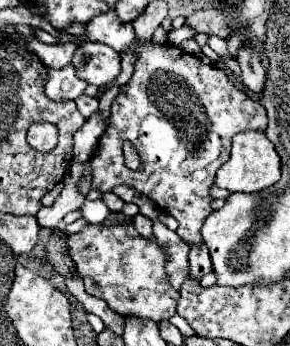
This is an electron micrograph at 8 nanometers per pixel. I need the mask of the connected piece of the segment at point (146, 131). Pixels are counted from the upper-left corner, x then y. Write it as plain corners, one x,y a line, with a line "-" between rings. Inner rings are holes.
136,39
130,49
138,51
136,71
132,79
128,81
126,89
114,99
112,109
110,109
110,125
98,143
94,157
90,159
92,189
106,193
118,185
132,187
140,195
150,197
150,201
160,211
170,213
180,223
176,233
184,237
186,243
202,245
204,243
202,233
200,233
202,223
210,213
214,213
212,209
214,197
210,195
210,187
214,183
214,177
220,165
228,161
230,141
236,133
246,131
246,129
264,131
268,127
266,109
258,101
250,99
246,93
242,93
224,69
202,63
194,55
182,55
178,47
152,45
150,41
140,43
-
126,141
130,141
140,155
142,165
138,171
128,169
124,163
122,145

